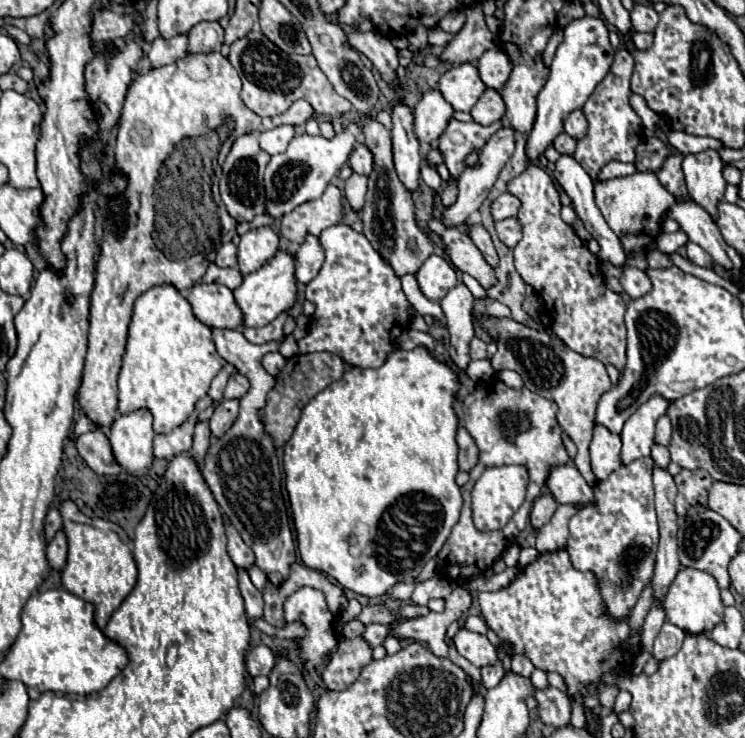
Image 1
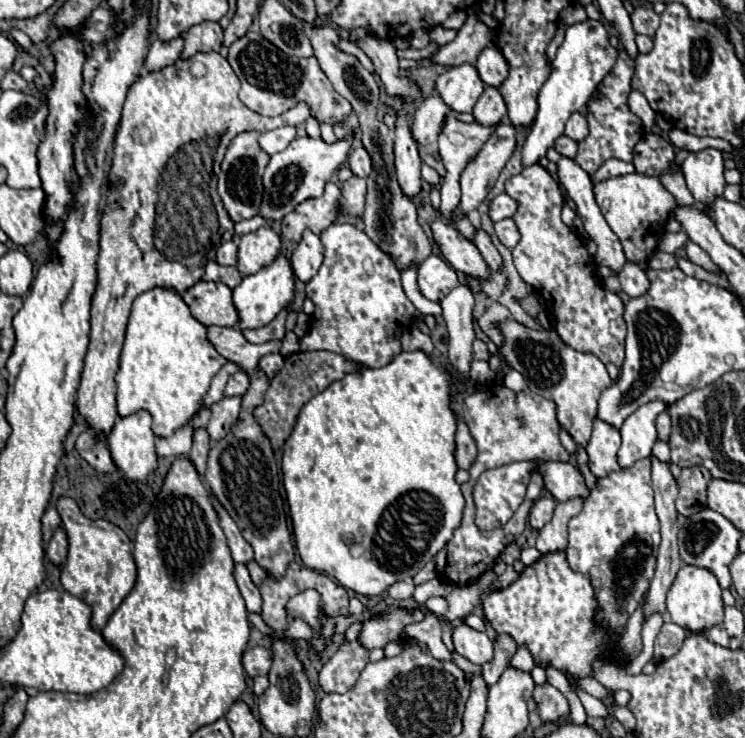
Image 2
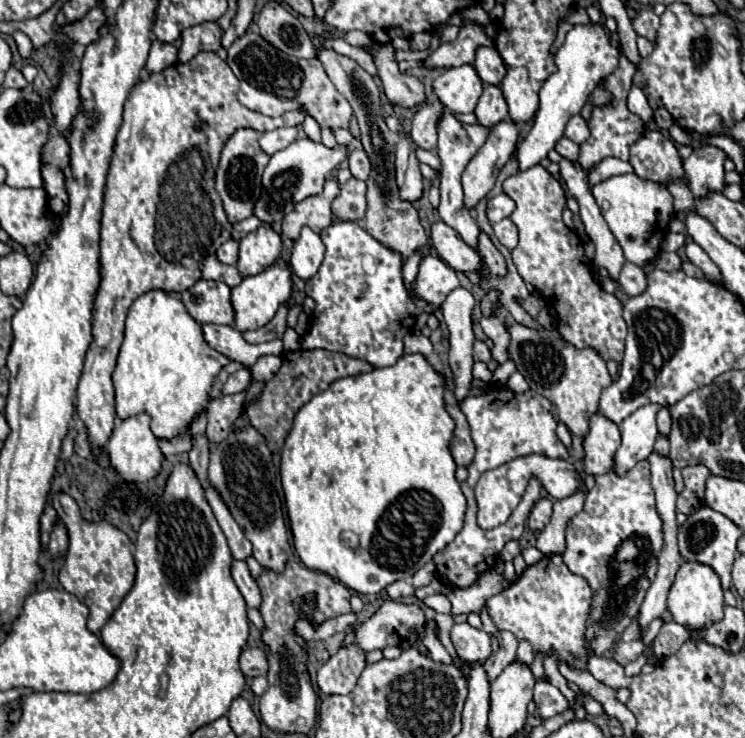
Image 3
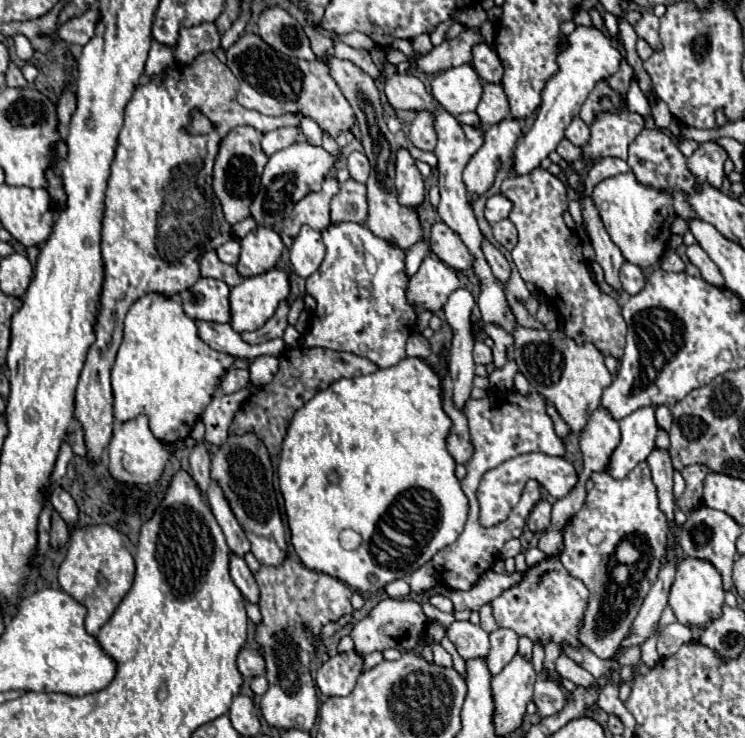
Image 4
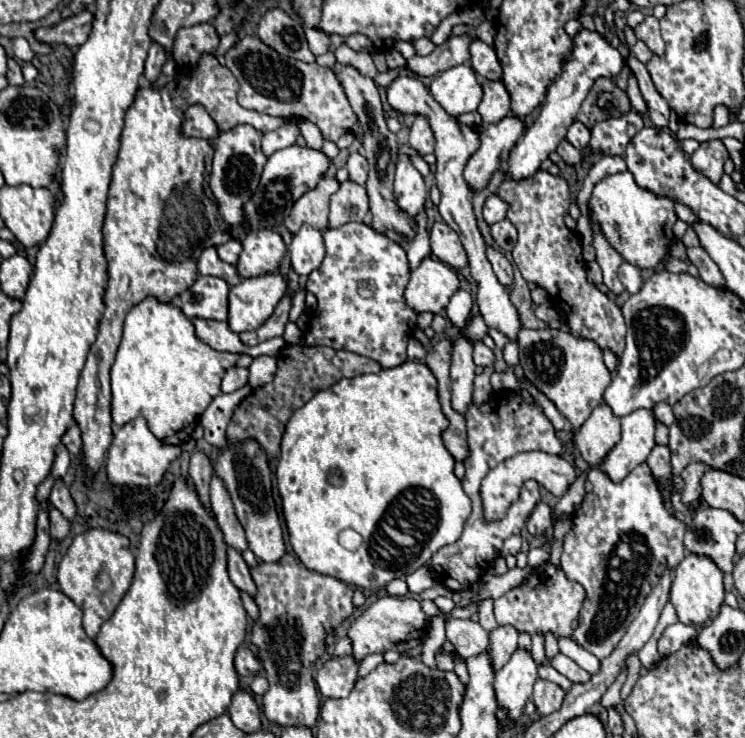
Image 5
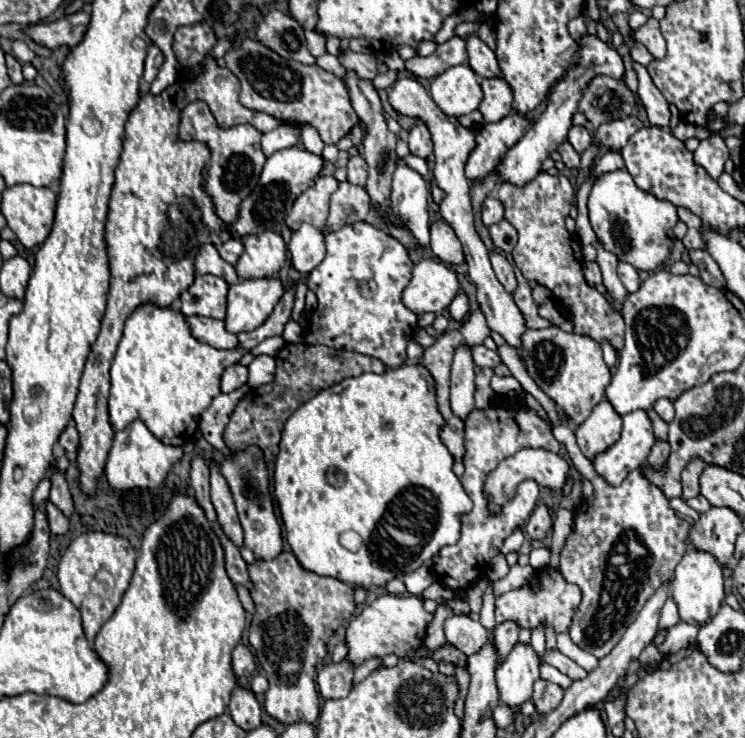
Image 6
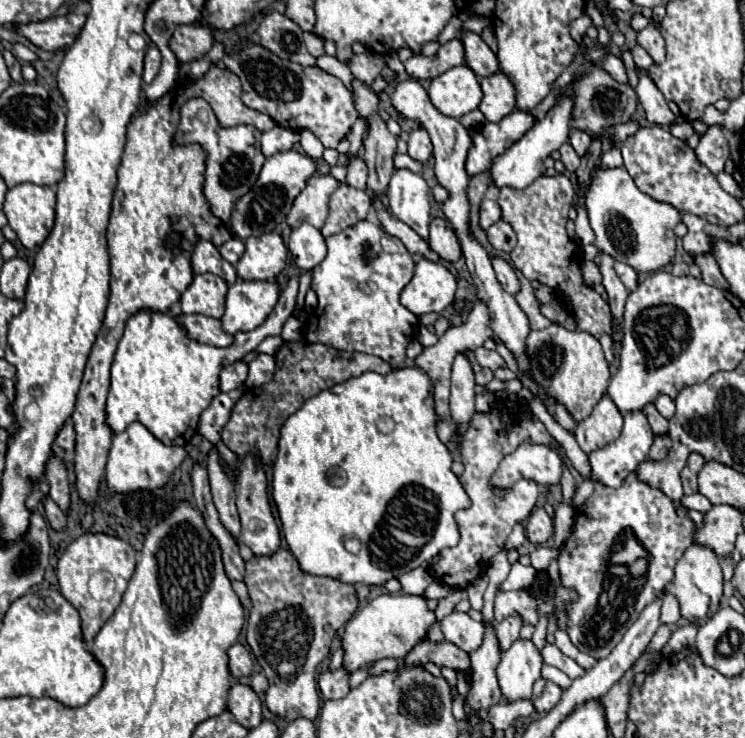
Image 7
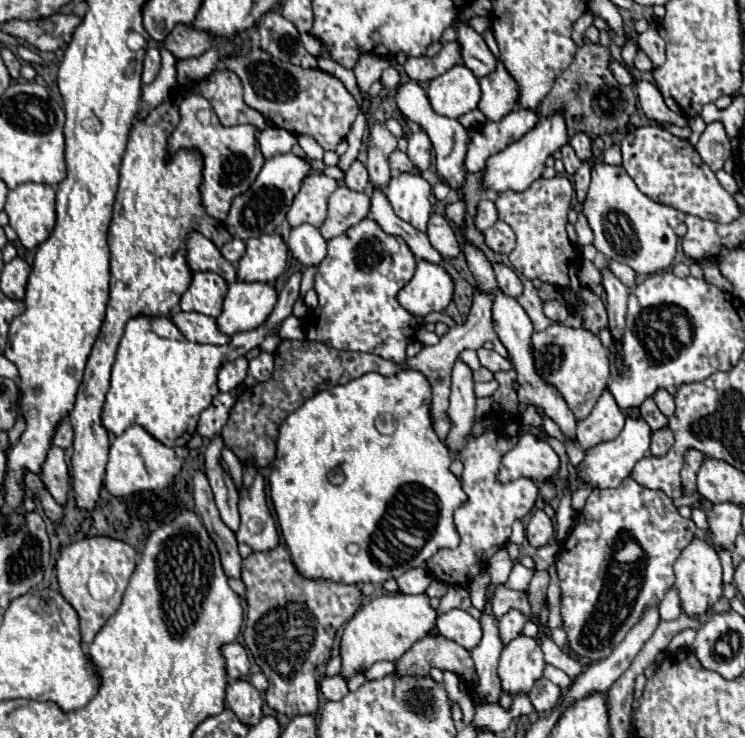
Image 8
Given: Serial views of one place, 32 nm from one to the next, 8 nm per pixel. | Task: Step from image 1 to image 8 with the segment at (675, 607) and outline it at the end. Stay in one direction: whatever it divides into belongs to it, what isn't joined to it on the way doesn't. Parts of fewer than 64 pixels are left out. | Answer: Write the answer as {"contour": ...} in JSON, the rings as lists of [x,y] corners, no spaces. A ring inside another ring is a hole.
{"contour":[[[696,536],[678,556],[674,564],[674,572],[676,572],[674,588],[680,594],[682,610],[688,616],[702,616],[702,614],[706,616],[708,612],[712,612],[712,604],[722,596],[722,566],[720,566],[720,558],[714,546],[706,542],[704,538]]]}

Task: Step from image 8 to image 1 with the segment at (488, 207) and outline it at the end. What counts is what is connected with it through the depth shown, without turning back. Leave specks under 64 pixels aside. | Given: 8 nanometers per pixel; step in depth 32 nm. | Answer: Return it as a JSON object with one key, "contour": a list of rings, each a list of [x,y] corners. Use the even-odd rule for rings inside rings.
{"contour":[[[504,192],[500,194],[492,206],[490,206],[490,212],[492,212],[492,218],[494,220],[504,220],[504,218],[510,218],[510,216],[516,216],[520,210],[520,200],[514,198],[512,194]]]}

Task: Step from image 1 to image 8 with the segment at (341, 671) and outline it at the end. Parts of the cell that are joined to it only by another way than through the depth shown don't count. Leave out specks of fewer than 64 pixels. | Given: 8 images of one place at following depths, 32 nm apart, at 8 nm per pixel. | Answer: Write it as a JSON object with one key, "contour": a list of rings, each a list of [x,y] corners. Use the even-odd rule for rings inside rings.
{"contour":[[[342,676],[324,678],[320,684],[320,690],[322,690],[326,700],[342,700],[348,694],[348,686],[346,686],[346,680]]]}

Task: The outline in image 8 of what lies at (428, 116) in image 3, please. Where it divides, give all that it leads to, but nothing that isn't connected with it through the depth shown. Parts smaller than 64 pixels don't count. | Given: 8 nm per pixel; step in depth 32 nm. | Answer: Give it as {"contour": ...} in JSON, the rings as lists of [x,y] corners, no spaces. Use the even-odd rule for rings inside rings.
{"contour":[[[416,132],[408,138],[408,150],[406,150],[408,158],[412,160],[412,164],[416,166],[418,174],[422,174],[424,170],[430,168],[432,164],[432,142],[428,138],[426,132]]]}

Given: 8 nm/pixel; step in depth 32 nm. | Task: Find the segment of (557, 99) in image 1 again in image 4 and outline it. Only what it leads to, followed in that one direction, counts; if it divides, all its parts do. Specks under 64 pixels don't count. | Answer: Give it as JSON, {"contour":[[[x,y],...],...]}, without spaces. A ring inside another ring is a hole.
{"contour":[[[578,26],[570,36],[568,36],[568,46],[560,52],[558,56],[558,66],[560,72],[552,76],[542,92],[542,104],[538,110],[538,118],[532,124],[532,128],[518,140],[514,154],[512,154],[512,170],[516,176],[528,174],[534,168],[540,166],[544,158],[548,158],[550,152],[556,150],[558,142],[564,138],[566,126],[572,122],[572,118],[578,116],[580,106],[584,104],[586,96],[594,88],[598,80],[604,80],[620,68],[622,54],[610,44],[610,38],[596,30],[596,28],[586,28]]]}

